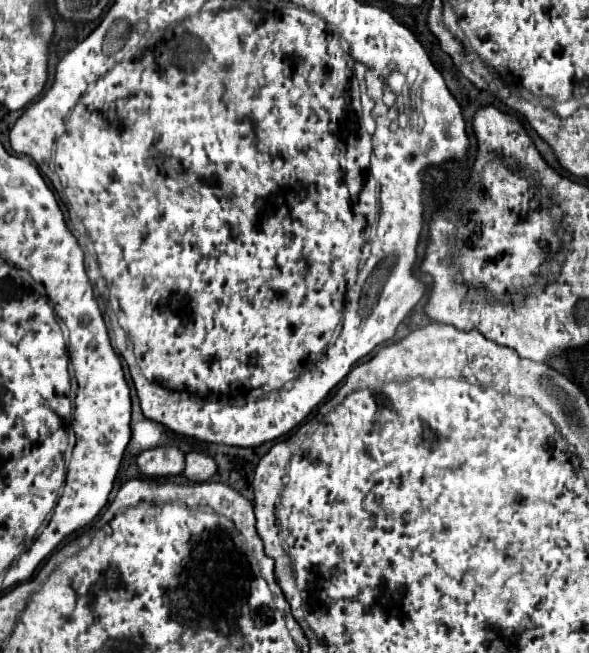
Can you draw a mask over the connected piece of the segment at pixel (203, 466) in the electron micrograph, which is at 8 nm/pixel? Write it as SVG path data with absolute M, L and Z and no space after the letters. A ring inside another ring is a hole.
M188 453L182 475L190 481L208 481L216 473L216 463L206 453Z

